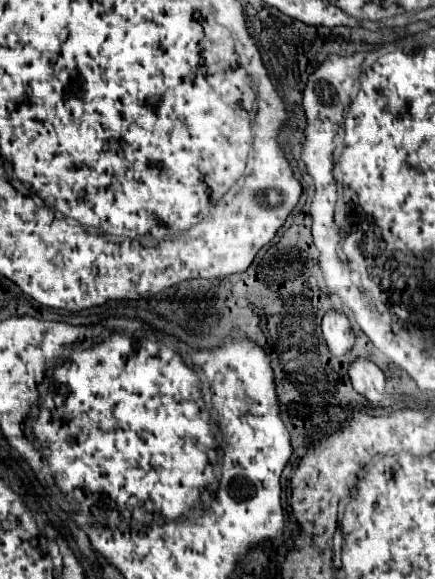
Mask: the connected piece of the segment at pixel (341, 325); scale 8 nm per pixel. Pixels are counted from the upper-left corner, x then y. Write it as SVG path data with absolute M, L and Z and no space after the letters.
M330 309L322 319L322 331L332 355L342 357L352 349L354 333L352 333L348 317L342 311Z

